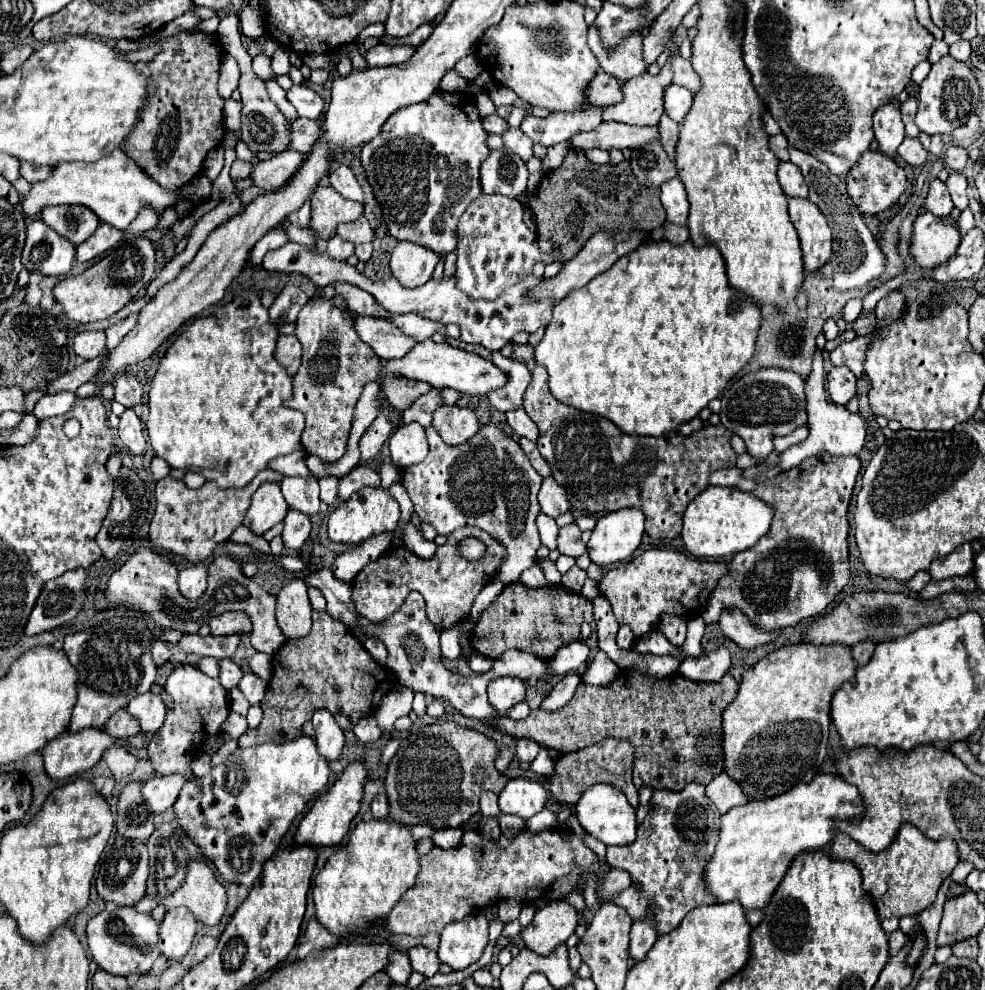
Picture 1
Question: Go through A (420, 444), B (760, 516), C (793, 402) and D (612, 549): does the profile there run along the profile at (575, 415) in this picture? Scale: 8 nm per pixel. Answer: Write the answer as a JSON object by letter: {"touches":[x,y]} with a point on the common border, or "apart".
{"A":"apart","B":{"touches":[686,509]},"C":{"touches":[727,428]},"D":{"touches":[636,508]}}

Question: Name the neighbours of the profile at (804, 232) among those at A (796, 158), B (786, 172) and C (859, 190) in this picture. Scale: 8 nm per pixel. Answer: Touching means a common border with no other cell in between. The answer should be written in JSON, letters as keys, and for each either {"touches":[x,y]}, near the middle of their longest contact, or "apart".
{"A":{"touches":[827,223]},"B":{"touches":[797,196]},"C":"apart"}

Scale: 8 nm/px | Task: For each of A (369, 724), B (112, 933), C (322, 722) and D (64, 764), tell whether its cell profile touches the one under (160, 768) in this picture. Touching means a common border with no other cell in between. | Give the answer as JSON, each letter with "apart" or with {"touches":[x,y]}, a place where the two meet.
{"A":"apart","B":"apart","C":"apart","D":"apart"}

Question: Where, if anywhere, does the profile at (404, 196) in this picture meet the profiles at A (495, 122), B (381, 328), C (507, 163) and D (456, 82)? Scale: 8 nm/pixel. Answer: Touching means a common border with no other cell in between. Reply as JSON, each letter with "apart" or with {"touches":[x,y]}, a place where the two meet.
{"A":{"touches":[483,126]},"B":"apart","C":{"touches":[480,169]},"D":{"touches":[452,92]}}

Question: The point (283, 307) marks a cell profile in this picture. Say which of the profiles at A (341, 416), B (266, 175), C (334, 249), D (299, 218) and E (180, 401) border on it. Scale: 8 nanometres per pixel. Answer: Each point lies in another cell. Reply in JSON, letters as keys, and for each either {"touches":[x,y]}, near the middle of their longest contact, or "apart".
{"A":{"touches":[301,310]},"B":"apart","C":"apart","D":"apart","E":{"touches":[271,320]}}

